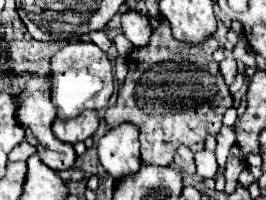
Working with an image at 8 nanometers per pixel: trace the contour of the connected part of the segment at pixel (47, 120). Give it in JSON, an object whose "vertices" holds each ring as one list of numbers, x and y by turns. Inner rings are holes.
{"vertices":[[32,77,18,97,18,123,26,131,26,141,38,149,42,163,54,171,66,171,74,165,76,153,70,143,62,143,54,137,54,133,52,133,54,119,56,119,56,107,50,99,50,79,48,77]]}

